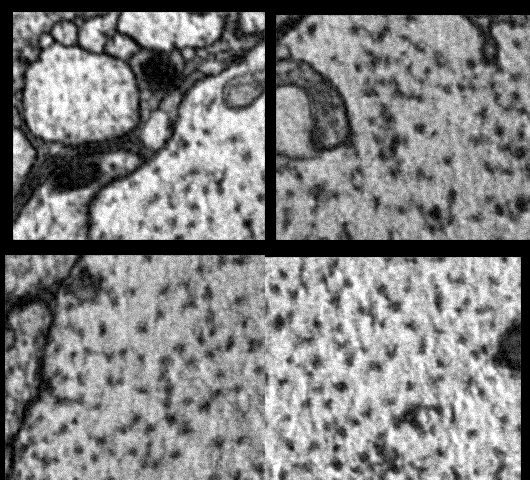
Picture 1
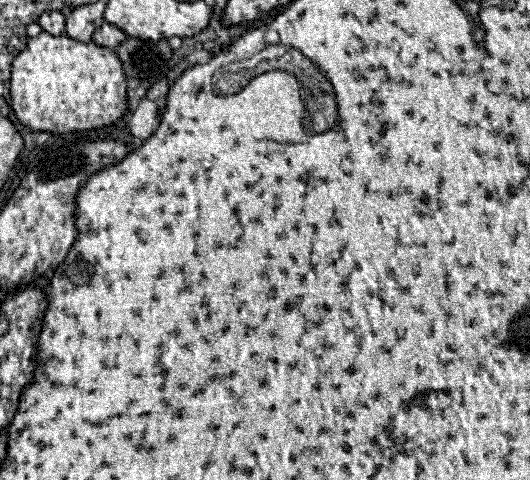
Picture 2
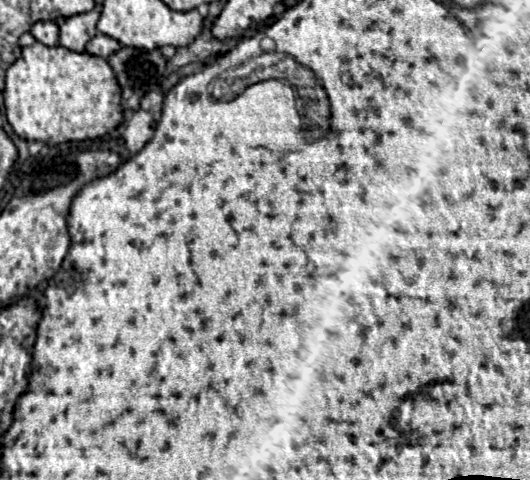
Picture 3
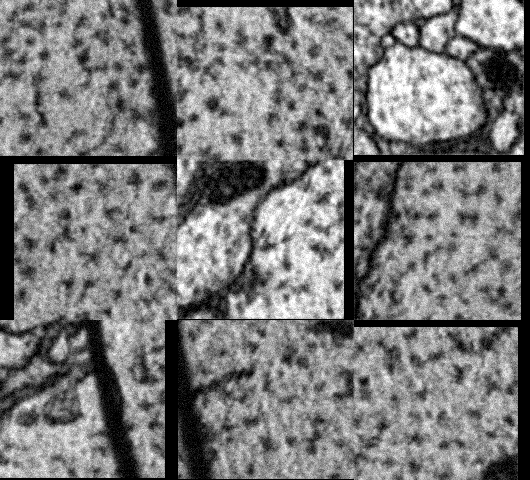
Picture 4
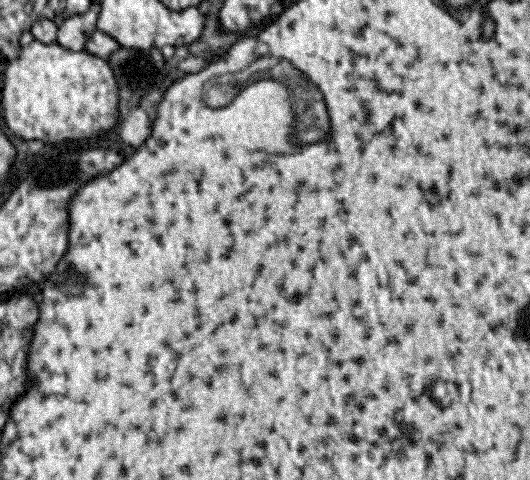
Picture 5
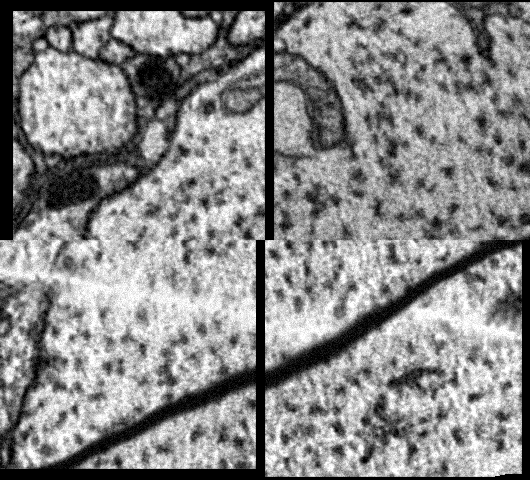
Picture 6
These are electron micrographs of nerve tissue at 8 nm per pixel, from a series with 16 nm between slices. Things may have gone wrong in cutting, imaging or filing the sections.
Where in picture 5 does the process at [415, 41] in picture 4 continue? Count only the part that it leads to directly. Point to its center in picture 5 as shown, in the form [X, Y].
[45, 30]

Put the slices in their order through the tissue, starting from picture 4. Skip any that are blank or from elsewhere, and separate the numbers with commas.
4, 3, 6, 2, 1, 5

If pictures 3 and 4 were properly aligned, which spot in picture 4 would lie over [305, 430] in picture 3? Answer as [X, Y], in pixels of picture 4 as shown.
[160, 263]

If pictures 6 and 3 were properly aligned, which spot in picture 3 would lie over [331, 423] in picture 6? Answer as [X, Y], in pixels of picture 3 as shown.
[344, 434]

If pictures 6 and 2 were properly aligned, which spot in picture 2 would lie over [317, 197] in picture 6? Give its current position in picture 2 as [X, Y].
[308, 179]

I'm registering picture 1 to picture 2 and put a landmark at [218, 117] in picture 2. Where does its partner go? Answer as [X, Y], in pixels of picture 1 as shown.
[230, 128]

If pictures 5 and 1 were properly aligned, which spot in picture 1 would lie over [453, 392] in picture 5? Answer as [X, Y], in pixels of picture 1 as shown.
[434, 418]

